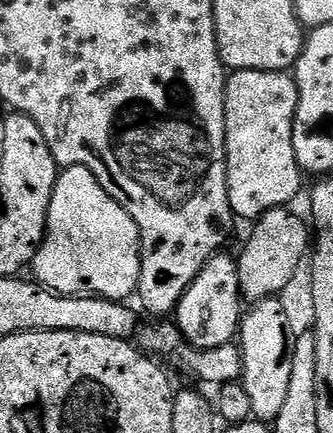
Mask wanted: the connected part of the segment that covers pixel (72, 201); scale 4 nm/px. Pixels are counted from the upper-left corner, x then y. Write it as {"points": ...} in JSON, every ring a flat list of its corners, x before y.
{"points":[[66,168,55,183,47,231,33,264,34,278,58,295,98,295,100,299,127,301,139,290,142,268,139,227,133,217,89,168]]}

